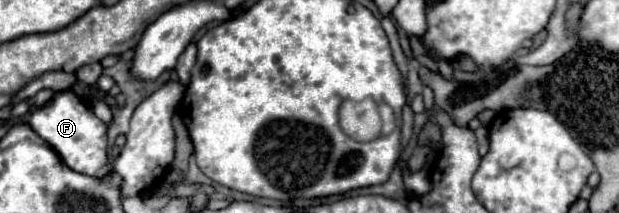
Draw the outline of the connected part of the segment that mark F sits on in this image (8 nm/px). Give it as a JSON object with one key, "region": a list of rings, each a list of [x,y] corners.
{"region":[[[62,92],[54,98],[52,104],[48,104],[42,110],[36,110],[30,116],[28,124],[58,152],[64,164],[68,164],[72,170],[86,176],[98,176],[102,174],[102,168],[108,164],[106,124],[88,108],[84,100],[80,100],[72,92]]]}

